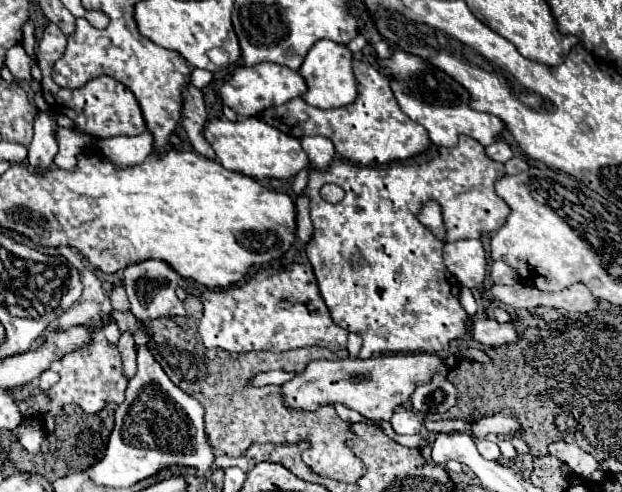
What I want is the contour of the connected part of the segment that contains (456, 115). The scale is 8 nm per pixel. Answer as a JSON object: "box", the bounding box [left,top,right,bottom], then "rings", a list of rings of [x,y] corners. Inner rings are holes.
{"box":[379,50,503,146],"rings":[[[397,50],[391,58],[379,62],[379,68],[383,74],[395,76],[391,78],[391,88],[401,110],[429,132],[429,140],[435,146],[455,146],[459,134],[467,134],[479,140],[483,146],[489,146],[503,130],[503,122],[499,118],[473,110],[469,106],[469,94],[465,92],[465,88],[427,60]]]}

